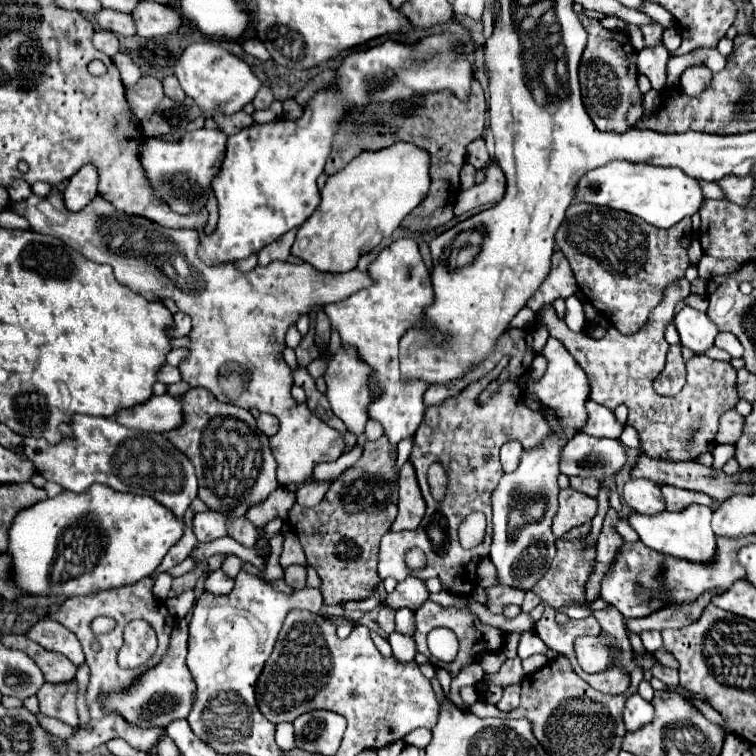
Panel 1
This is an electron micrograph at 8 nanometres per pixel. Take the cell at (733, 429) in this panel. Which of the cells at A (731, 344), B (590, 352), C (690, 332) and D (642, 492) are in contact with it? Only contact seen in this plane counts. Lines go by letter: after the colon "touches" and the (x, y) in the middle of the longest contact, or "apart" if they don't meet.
A: apart
B: touches (718, 423)
C: apart
D: apart

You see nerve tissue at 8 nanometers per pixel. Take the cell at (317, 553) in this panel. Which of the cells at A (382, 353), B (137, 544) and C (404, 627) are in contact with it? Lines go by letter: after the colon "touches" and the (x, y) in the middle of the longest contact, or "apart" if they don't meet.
A: touches (388, 442)
B: apart
C: apart

